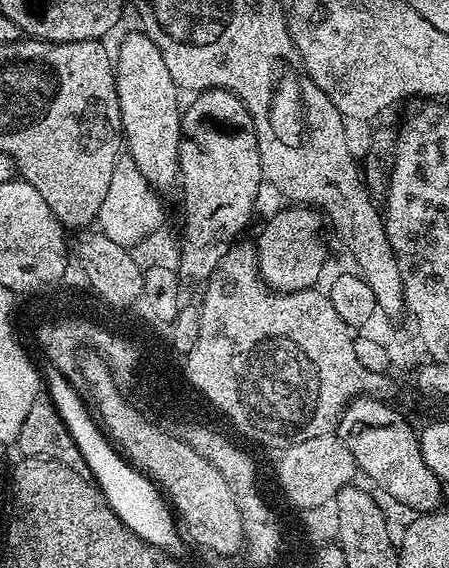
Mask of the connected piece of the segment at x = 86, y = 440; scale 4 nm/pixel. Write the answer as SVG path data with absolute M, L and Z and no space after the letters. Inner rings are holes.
M47 364L45 369L44 387L49 399L59 411L60 417L63 418L64 425L72 435L72 440L76 441L76 445L84 455L94 482L98 484L98 488L104 493L104 497L112 505L120 521L124 521L124 525L128 525L132 533L139 535L145 543L149 543L159 552L180 550L183 536L180 534L180 527L176 522L176 515L171 504L163 498L159 488L143 472L123 458L117 446L111 442L105 430L100 426L99 420L92 414L87 400L62 375L62 371L51 364Z

